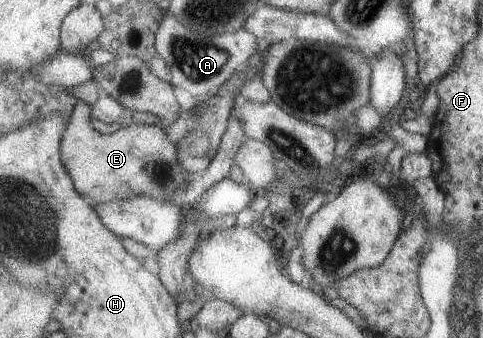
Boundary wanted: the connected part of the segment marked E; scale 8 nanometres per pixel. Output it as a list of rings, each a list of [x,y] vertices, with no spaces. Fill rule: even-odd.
[[[78,100],[61,143],[65,168],[77,190],[97,203],[134,196],[174,201],[175,194],[189,184],[190,177],[187,178],[189,173],[179,160],[179,145],[168,139],[166,128],[132,123],[113,134],[103,134],[91,126],[92,111],[86,100]]]

